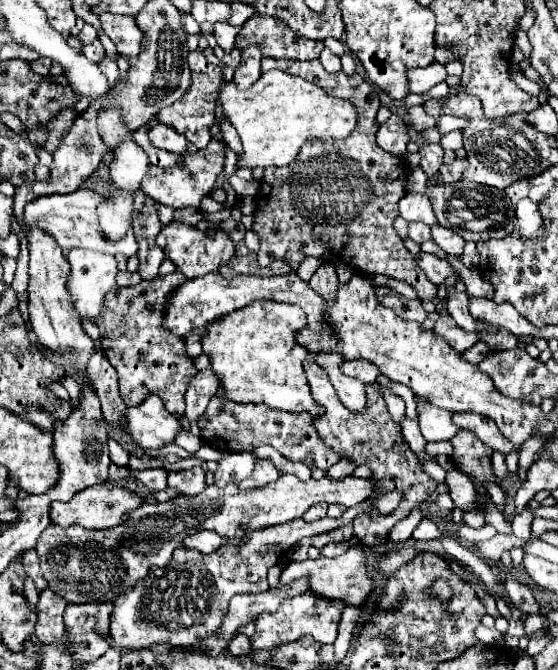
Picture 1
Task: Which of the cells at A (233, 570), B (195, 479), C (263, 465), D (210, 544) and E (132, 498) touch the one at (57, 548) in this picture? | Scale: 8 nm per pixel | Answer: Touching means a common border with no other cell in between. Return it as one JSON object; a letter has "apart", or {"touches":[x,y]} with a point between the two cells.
{"A":{"touches":[144,576]},"B":{"touches":[196,493]},"C":{"touches":[259,486]},"D":{"touches":[210,530]},"E":{"touches":[98,529]}}

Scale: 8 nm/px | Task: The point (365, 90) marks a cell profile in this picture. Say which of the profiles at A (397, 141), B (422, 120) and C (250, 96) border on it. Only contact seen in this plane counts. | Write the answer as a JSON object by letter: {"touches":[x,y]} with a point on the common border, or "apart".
{"A":{"touches":[383,148]},"B":"apart","C":{"touches":[326,94]}}

